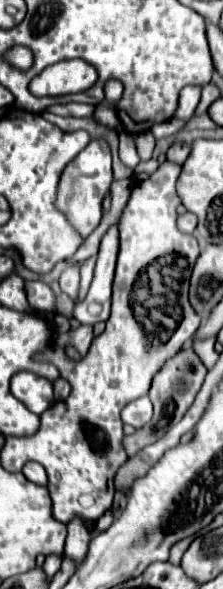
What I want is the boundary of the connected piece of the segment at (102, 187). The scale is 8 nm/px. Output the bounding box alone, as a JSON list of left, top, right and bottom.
[56,140,112,240]

